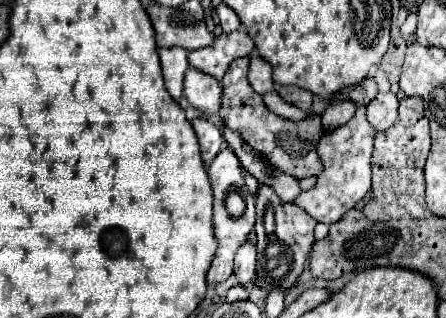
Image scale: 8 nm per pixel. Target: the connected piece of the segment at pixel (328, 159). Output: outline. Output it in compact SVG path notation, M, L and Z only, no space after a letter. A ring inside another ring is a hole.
M360 106L346 124L334 130L324 130L322 138L318 140L318 158L322 162L322 172L318 174L314 188L302 190L298 194L298 200L294 200L296 206L324 224L332 224L340 220L348 210L352 210L370 190L370 156L374 152L374 134L376 130L366 118L366 106Z

